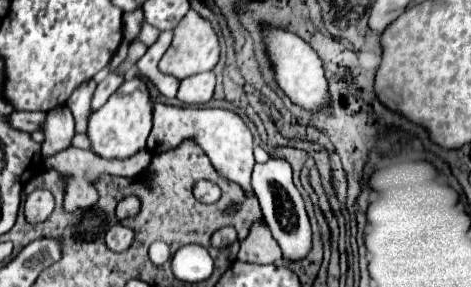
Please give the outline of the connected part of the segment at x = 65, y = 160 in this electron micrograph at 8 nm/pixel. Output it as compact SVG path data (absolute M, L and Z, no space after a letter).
M67 148L61 150L49 158L43 160L43 170L57 170L61 174L61 182L65 186L65 200L63 200L63 208L67 212L75 212L79 208L89 208L97 202L97 188L95 182L103 176L103 174L111 174L111 176L129 176L133 178L135 174L141 174L141 170L145 170L145 166L149 166L151 162L151 154L149 150L141 150L141 154L135 154L133 158L127 158L125 162L101 162L101 158L93 156L89 150L79 150L79 148Z

